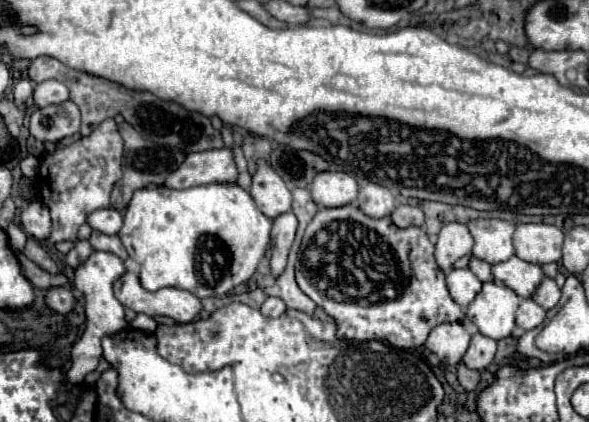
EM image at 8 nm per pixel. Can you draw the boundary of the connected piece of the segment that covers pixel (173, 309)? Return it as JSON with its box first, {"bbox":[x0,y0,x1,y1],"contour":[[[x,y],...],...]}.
{"bbox":[114,272,202,322],"contour":[[[126,272],[114,284],[116,298],[134,312],[144,312],[148,316],[170,316],[176,322],[192,322],[200,310],[202,300],[188,290],[180,288],[162,288],[156,292],[148,292],[142,288],[140,280],[136,282],[136,274]]]}

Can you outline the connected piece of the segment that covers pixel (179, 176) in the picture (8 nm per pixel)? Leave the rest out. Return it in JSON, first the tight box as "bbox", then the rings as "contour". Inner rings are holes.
{"bbox":[164,148,238,188],"contour":[[[228,148],[206,150],[188,154],[180,168],[164,180],[166,188],[192,188],[204,184],[234,184],[238,172],[234,172],[234,158]]]}

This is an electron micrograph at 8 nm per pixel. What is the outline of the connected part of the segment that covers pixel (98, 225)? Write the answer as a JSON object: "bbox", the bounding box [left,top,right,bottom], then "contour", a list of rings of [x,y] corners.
{"bbox":[88,208,122,236],"contour":[[[102,208],[88,216],[88,224],[102,234],[114,236],[122,228],[122,214],[114,208]]]}

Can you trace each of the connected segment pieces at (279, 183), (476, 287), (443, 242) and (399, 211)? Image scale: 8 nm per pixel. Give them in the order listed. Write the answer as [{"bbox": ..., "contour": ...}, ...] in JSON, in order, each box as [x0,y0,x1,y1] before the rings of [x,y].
[{"bbox":[250,160,292,220],"contour":[[[264,160],[258,162],[258,170],[252,176],[250,196],[254,198],[260,212],[270,220],[288,212],[292,206],[292,194],[284,180],[280,180],[280,176],[276,176],[276,172],[272,172]]]},{"bbox":[446,270,482,308],"contour":[[[452,270],[446,276],[446,284],[452,300],[460,308],[466,308],[482,288],[482,282],[470,270]]]},{"bbox":[434,222,474,272],"contour":[[[458,222],[446,224],[438,234],[436,252],[434,252],[434,258],[436,258],[436,264],[440,266],[440,270],[450,272],[458,258],[470,254],[472,244],[474,244],[474,240],[464,224],[458,224]]]},{"bbox":[390,206,424,228],"contour":[[[398,206],[390,218],[398,228],[424,226],[424,212],[420,212],[418,206]]]}]

